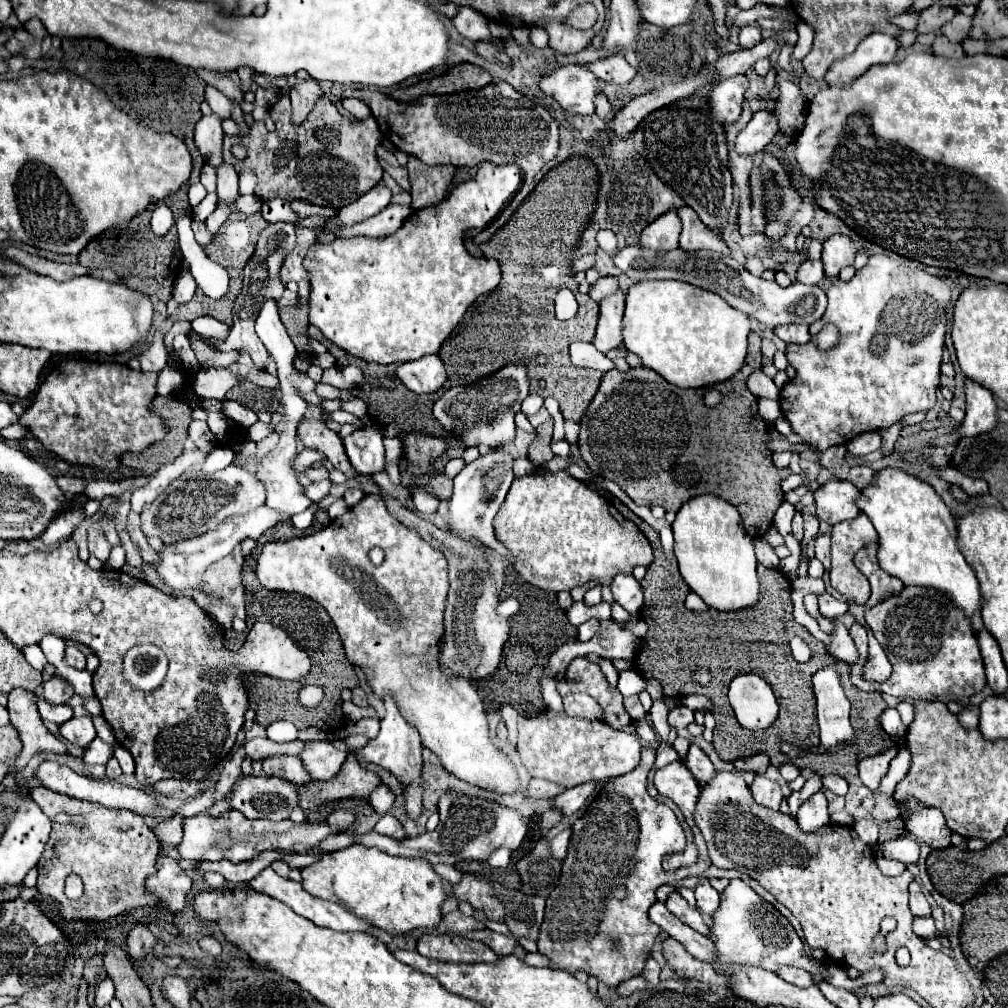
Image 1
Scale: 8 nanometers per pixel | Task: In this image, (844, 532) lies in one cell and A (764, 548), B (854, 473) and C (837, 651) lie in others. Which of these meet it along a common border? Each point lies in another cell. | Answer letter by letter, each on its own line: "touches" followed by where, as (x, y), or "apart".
A: apart
B: apart
C: apart

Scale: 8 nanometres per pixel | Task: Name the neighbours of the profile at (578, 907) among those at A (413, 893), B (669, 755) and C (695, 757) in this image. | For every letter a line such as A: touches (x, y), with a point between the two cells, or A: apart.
A: apart
B: touches (654, 759)
C: touches (695, 778)

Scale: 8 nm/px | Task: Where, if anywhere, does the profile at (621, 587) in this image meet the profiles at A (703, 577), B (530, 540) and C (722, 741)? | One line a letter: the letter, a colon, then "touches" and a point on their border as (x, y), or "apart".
A: apart
B: touches (617, 574)
C: touches (643, 598)

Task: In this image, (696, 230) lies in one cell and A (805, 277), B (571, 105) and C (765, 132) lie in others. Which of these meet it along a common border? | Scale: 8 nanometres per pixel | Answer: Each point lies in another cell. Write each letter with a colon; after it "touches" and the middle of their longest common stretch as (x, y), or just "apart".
A: apart
B: apart
C: apart

